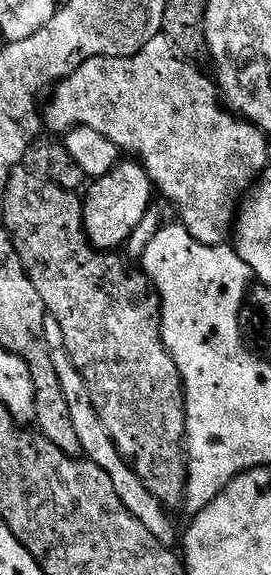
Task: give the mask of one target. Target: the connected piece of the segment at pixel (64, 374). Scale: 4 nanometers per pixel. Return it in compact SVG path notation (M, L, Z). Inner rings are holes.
M46 317L45 335L51 352L51 360L55 364L55 372L59 376L61 391L63 396L67 396L67 417L69 417L70 424L73 425L74 432L77 433L78 444L85 449L84 457L99 468L103 468L103 472L107 472L107 476L111 476L111 484L115 488L119 500L123 500L123 508L127 508L127 512L131 512L131 516L135 516L135 520L139 520L139 524L143 524L143 528L147 528L147 532L151 532L151 536L155 536L155 540L159 540L164 546L172 547L174 545L173 526L169 523L168 516L164 514L166 511L162 509L157 499L150 496L145 483L139 480L139 476L115 448L107 428L103 428L93 407L87 384L81 373L75 368L71 356L65 351L63 328L59 328L59 324L54 318Z

